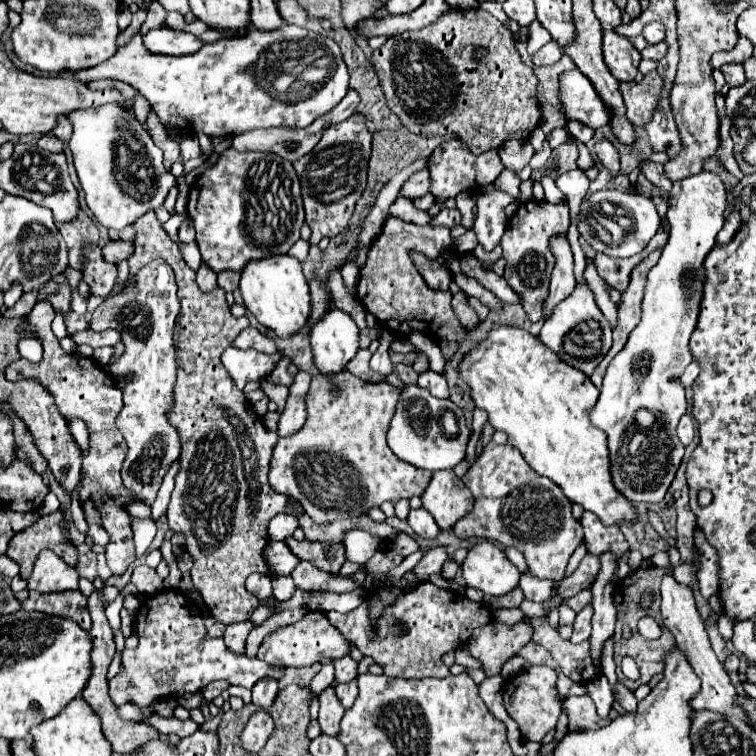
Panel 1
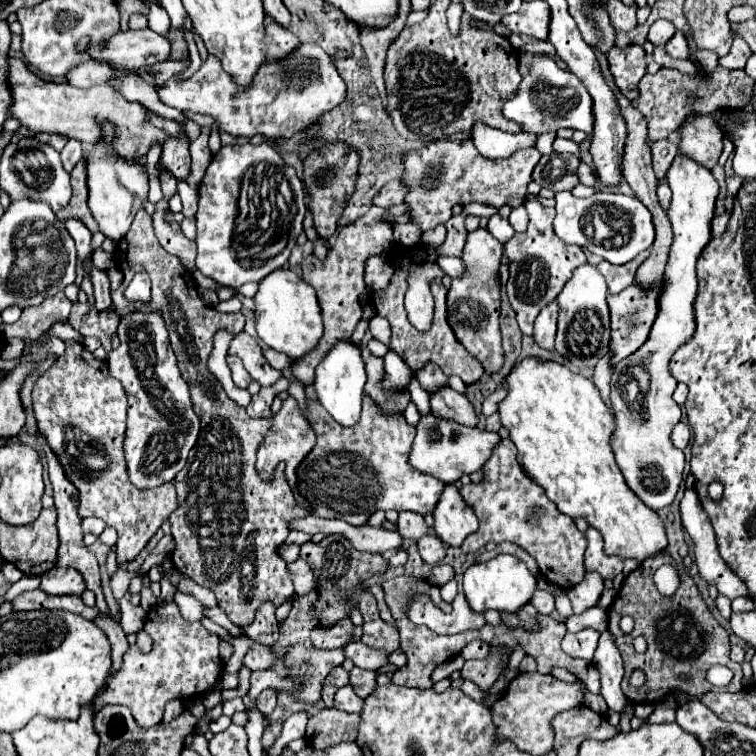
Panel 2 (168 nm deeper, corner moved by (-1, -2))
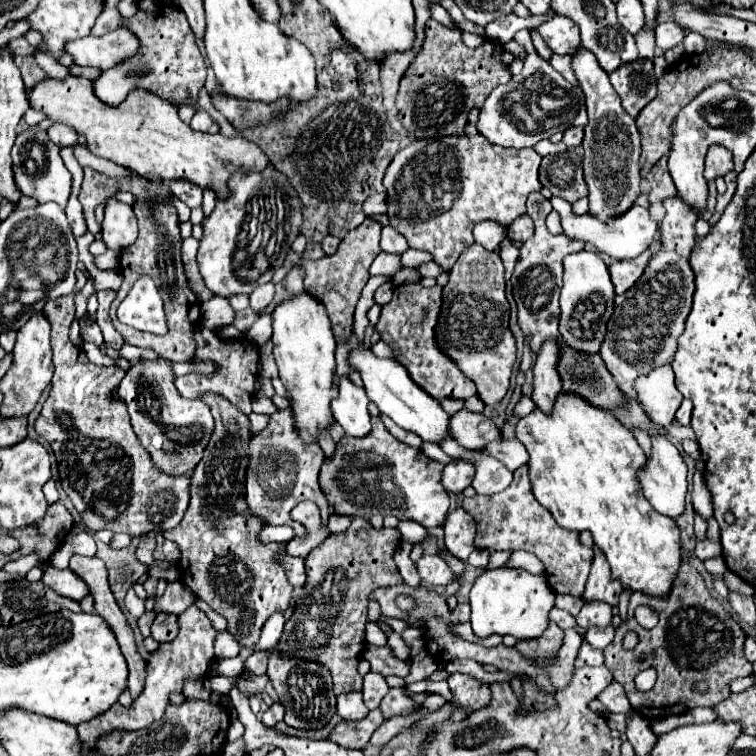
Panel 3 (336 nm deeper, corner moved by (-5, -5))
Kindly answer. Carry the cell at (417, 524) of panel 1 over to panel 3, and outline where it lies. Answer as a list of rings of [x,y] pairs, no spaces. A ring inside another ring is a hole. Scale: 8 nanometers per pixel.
[[[424,556],[418,562],[414,562],[420,578],[426,584],[432,586],[448,586],[454,580],[452,570],[448,568],[448,564],[440,558],[440,556]]]

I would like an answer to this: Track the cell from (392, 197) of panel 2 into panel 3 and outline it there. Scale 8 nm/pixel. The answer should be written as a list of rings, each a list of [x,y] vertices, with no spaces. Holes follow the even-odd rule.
[[[374,194],[374,196],[368,196],[364,202],[362,202],[362,210],[366,214],[384,214],[386,212],[386,196],[384,194]]]

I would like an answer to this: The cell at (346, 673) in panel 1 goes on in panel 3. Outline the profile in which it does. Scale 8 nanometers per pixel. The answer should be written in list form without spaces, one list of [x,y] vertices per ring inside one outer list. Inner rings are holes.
[[[368,672],[364,676],[364,688],[362,688],[362,694],[364,694],[364,704],[374,710],[380,706],[380,700],[386,696],[388,692],[388,684],[384,680],[382,674],[376,674],[376,672]]]

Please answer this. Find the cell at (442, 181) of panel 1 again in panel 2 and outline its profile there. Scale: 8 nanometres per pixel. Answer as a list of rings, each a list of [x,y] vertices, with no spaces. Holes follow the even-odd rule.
[[[440,139],[410,151],[404,157],[406,171],[402,175],[402,181],[410,187],[406,195],[410,215],[422,231],[428,231],[438,223],[446,223],[452,217],[454,205],[468,205],[472,201],[490,203],[494,207],[502,207],[504,203],[510,207],[522,205],[526,185],[530,183],[538,159],[538,149],[520,149],[510,159],[486,159],[476,151],[472,139]]]

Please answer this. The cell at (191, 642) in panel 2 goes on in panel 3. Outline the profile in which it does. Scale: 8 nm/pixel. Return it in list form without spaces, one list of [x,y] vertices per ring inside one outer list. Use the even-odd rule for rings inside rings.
[[[190,606],[188,610],[184,610],[184,614],[178,616],[180,618],[180,632],[172,642],[160,644],[160,648],[156,652],[152,652],[148,664],[146,664],[146,686],[142,690],[142,694],[134,700],[134,704],[130,708],[124,708],[120,704],[114,704],[114,708],[110,708],[110,712],[82,722],[76,726],[78,730],[78,738],[82,744],[82,752],[94,750],[96,740],[100,740],[102,736],[114,732],[114,730],[126,730],[126,732],[136,732],[146,728],[148,724],[160,720],[164,716],[164,710],[168,706],[168,696],[170,692],[180,692],[184,686],[184,678],[200,678],[206,676],[206,672],[210,670],[210,662],[214,660],[214,638],[216,638],[216,630],[212,628],[208,616],[196,608]]]

